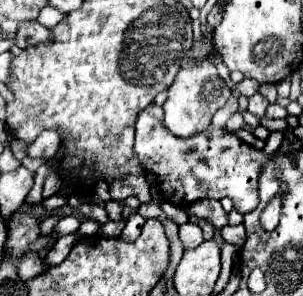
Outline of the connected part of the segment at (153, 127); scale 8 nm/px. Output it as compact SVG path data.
M156 104L140 112L136 120L134 154L138 162L156 176L166 202L178 208L186 208L188 204L202 198L230 198L234 202L234 208L242 214L258 206L260 168L278 152L266 154L264 150L254 150L236 134L216 126L210 126L192 138L176 138L174 134L168 134L162 116L162 106Z

